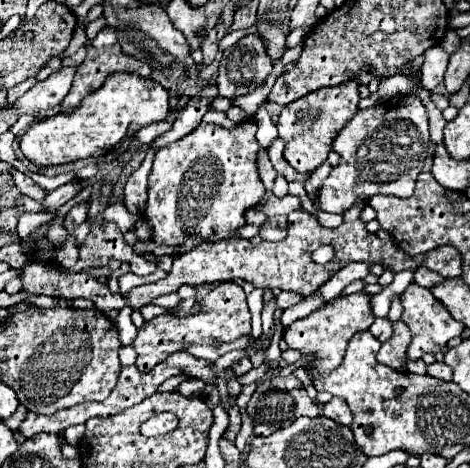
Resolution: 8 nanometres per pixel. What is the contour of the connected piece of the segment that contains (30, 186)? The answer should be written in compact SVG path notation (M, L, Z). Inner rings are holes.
M11 168L11 170L9 170L9 174L13 176L13 180L15 180L17 188L19 188L25 196L29 196L29 198L33 198L33 200L41 202L41 198L43 198L45 194L49 194L49 192L47 192L47 190L43 190L35 180L31 180L29 176L25 176L21 170Z

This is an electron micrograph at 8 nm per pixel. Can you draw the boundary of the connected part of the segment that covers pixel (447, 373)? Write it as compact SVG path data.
M435 362L435 364L431 364L429 368L427 368L427 374L429 376L435 376L435 378L439 378L439 380L453 380L453 370L445 364L445 362Z

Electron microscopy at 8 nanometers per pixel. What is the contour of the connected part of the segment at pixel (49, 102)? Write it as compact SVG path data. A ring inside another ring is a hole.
M63 66L61 72L51 74L45 82L37 82L29 92L25 92L13 106L13 110L23 116L23 114L39 114L41 110L57 106L69 92L71 82L73 82L75 68Z

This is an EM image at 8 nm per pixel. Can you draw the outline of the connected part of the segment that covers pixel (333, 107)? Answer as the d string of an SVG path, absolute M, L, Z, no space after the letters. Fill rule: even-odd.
M345 82L343 86L333 86L325 90L315 90L313 94L307 94L305 98L299 98L297 102L287 104L277 120L279 138L285 142L285 160L301 174L313 172L319 168L333 146L333 138L339 134L341 128L345 128L345 122L353 118L357 112L359 102L359 84L357 82Z

